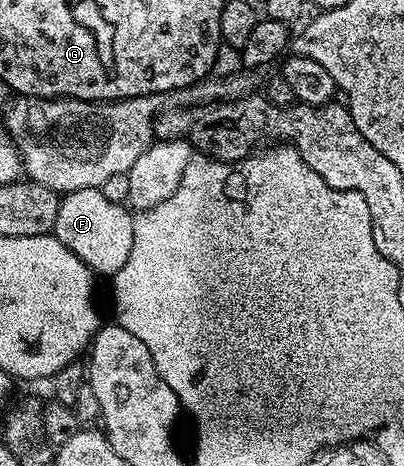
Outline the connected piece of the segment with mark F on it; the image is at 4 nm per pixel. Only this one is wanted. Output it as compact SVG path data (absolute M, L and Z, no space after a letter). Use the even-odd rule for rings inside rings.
M99 188L74 190L60 196L58 216L54 218L51 235L56 236L62 246L78 254L78 258L86 262L86 266L91 268L97 277L111 278L118 270L122 270L122 266L126 266L126 258L130 258L130 246L134 246L134 216L124 204L110 202L110 198L106 198L106 194L102 194Z

